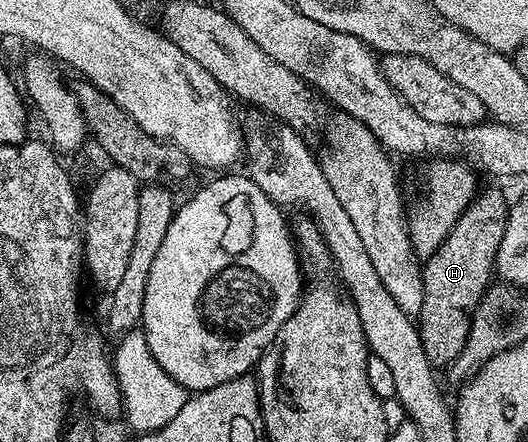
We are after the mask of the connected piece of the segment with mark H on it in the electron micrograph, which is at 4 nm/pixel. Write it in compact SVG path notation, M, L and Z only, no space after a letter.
M483 190L472 200L463 216L445 237L445 241L436 249L422 266L423 272L423 305L417 316L421 345L425 349L425 357L429 357L431 366L436 369L450 368L455 359L463 352L467 339L470 337L471 320L479 304L483 302L483 295L492 286L495 275L495 258L497 249L501 249L501 237L505 237L505 225L509 199L499 191Z

